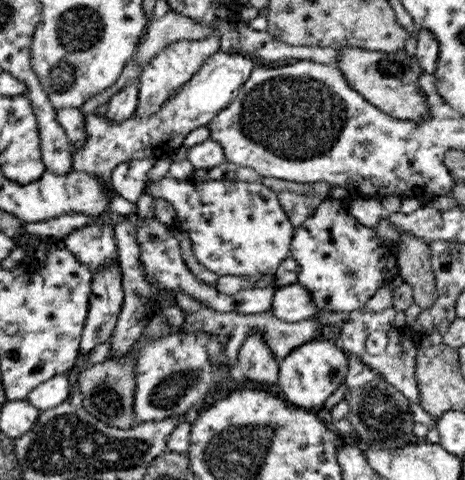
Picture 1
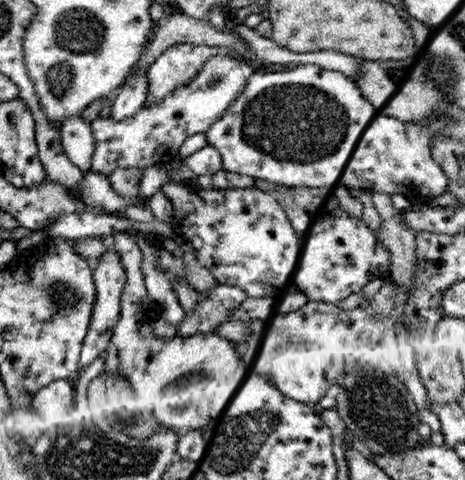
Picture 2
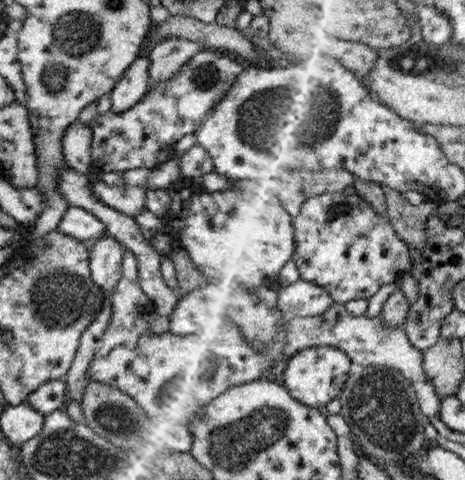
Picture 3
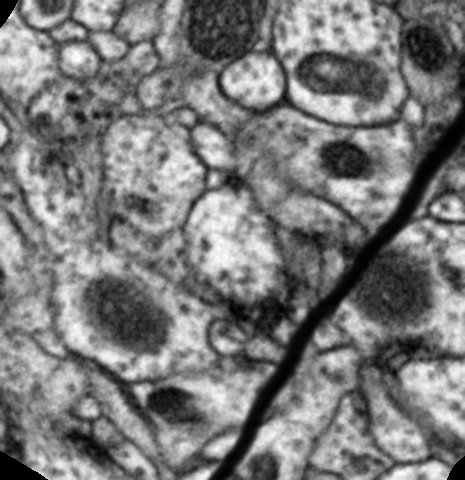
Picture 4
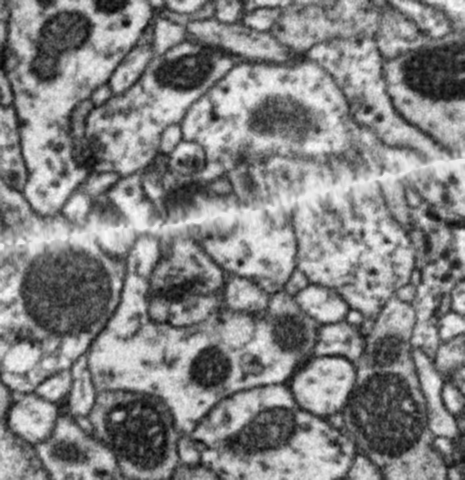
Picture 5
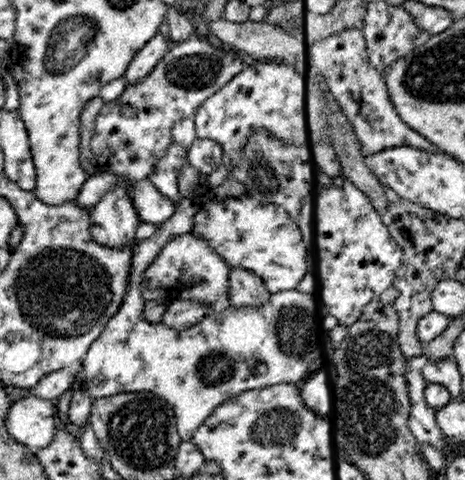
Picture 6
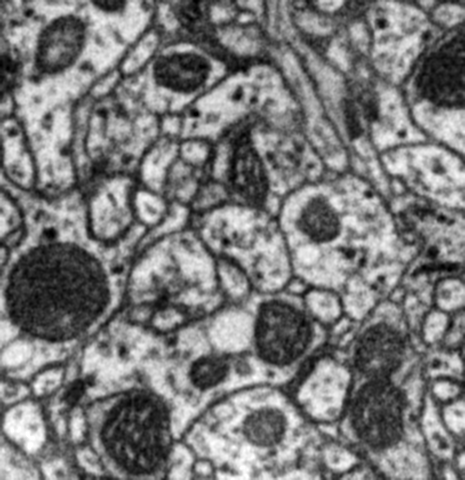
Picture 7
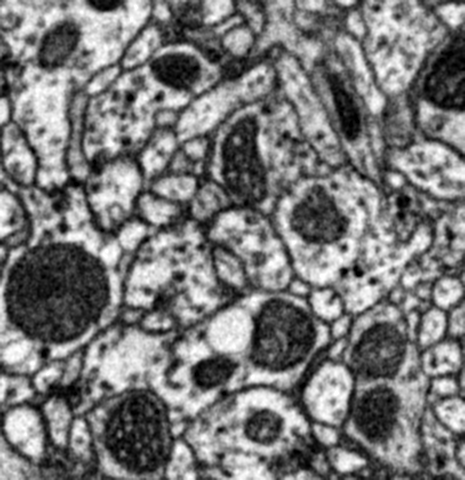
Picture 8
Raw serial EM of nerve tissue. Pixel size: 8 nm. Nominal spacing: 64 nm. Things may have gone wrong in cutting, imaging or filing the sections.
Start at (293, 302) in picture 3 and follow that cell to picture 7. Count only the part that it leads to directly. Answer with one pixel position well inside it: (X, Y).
(325, 305)

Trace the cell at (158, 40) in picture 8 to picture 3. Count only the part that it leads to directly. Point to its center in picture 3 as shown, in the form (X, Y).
(134, 86)

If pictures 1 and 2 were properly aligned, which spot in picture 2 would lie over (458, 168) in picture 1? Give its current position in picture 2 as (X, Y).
(447, 165)

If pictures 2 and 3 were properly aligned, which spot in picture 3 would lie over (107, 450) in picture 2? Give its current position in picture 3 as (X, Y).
(91, 450)

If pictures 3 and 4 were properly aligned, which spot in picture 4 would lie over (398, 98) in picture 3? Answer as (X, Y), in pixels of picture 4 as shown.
(26, 263)

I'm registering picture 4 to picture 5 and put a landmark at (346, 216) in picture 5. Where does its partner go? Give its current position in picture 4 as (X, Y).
(138, 201)

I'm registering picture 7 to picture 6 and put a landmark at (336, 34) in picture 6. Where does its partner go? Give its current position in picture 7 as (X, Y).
(347, 33)

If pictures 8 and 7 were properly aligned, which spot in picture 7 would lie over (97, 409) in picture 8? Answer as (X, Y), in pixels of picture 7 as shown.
(97, 409)

